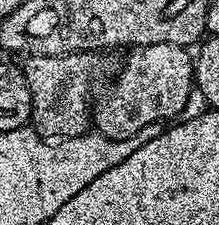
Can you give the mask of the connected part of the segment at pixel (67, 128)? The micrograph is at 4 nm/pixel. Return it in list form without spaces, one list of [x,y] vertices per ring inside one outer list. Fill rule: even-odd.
[[[77,52],[70,56],[28,56],[23,61],[22,67],[24,70],[24,77],[28,83],[30,90],[30,102],[32,103],[32,119],[30,121],[31,127],[34,129],[37,136],[49,141],[59,142],[61,140],[73,140],[75,136],[85,135],[90,128],[90,96],[88,100],[88,91],[92,88],[92,60],[94,60],[91,52]]]

